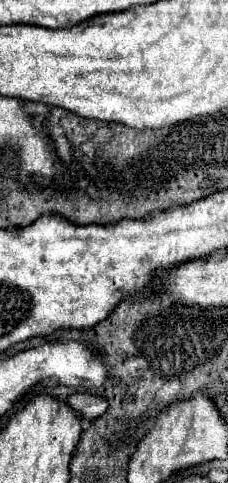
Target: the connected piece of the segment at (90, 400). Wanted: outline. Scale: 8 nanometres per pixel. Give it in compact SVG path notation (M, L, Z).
M75 392L67 398L67 404L75 408L83 418L95 418L101 416L107 410L107 398L105 396L95 396L95 394L85 394L85 392Z

